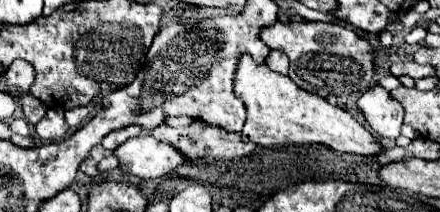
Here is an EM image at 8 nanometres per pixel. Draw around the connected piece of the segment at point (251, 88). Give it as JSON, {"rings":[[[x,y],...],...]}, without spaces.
{"rings":[[[242,53],[238,61],[234,93],[244,101],[248,111],[242,129],[244,141],[252,141],[256,145],[322,143],[336,151],[358,155],[376,155],[382,151],[382,145],[374,139],[374,135],[362,127],[348,111],[300,89],[290,77],[274,73],[266,63],[252,61],[250,53]]]}

